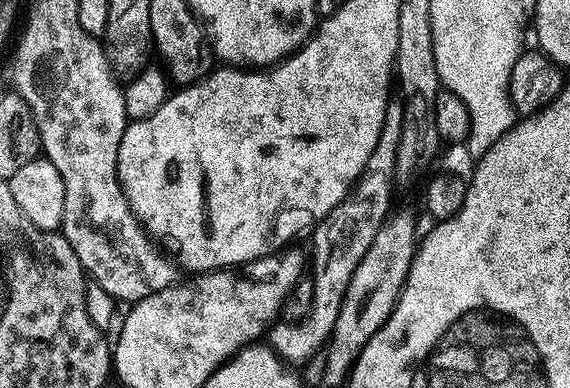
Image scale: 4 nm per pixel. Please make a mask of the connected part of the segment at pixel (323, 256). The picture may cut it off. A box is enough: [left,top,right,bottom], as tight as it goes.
[268,127,400,365]

